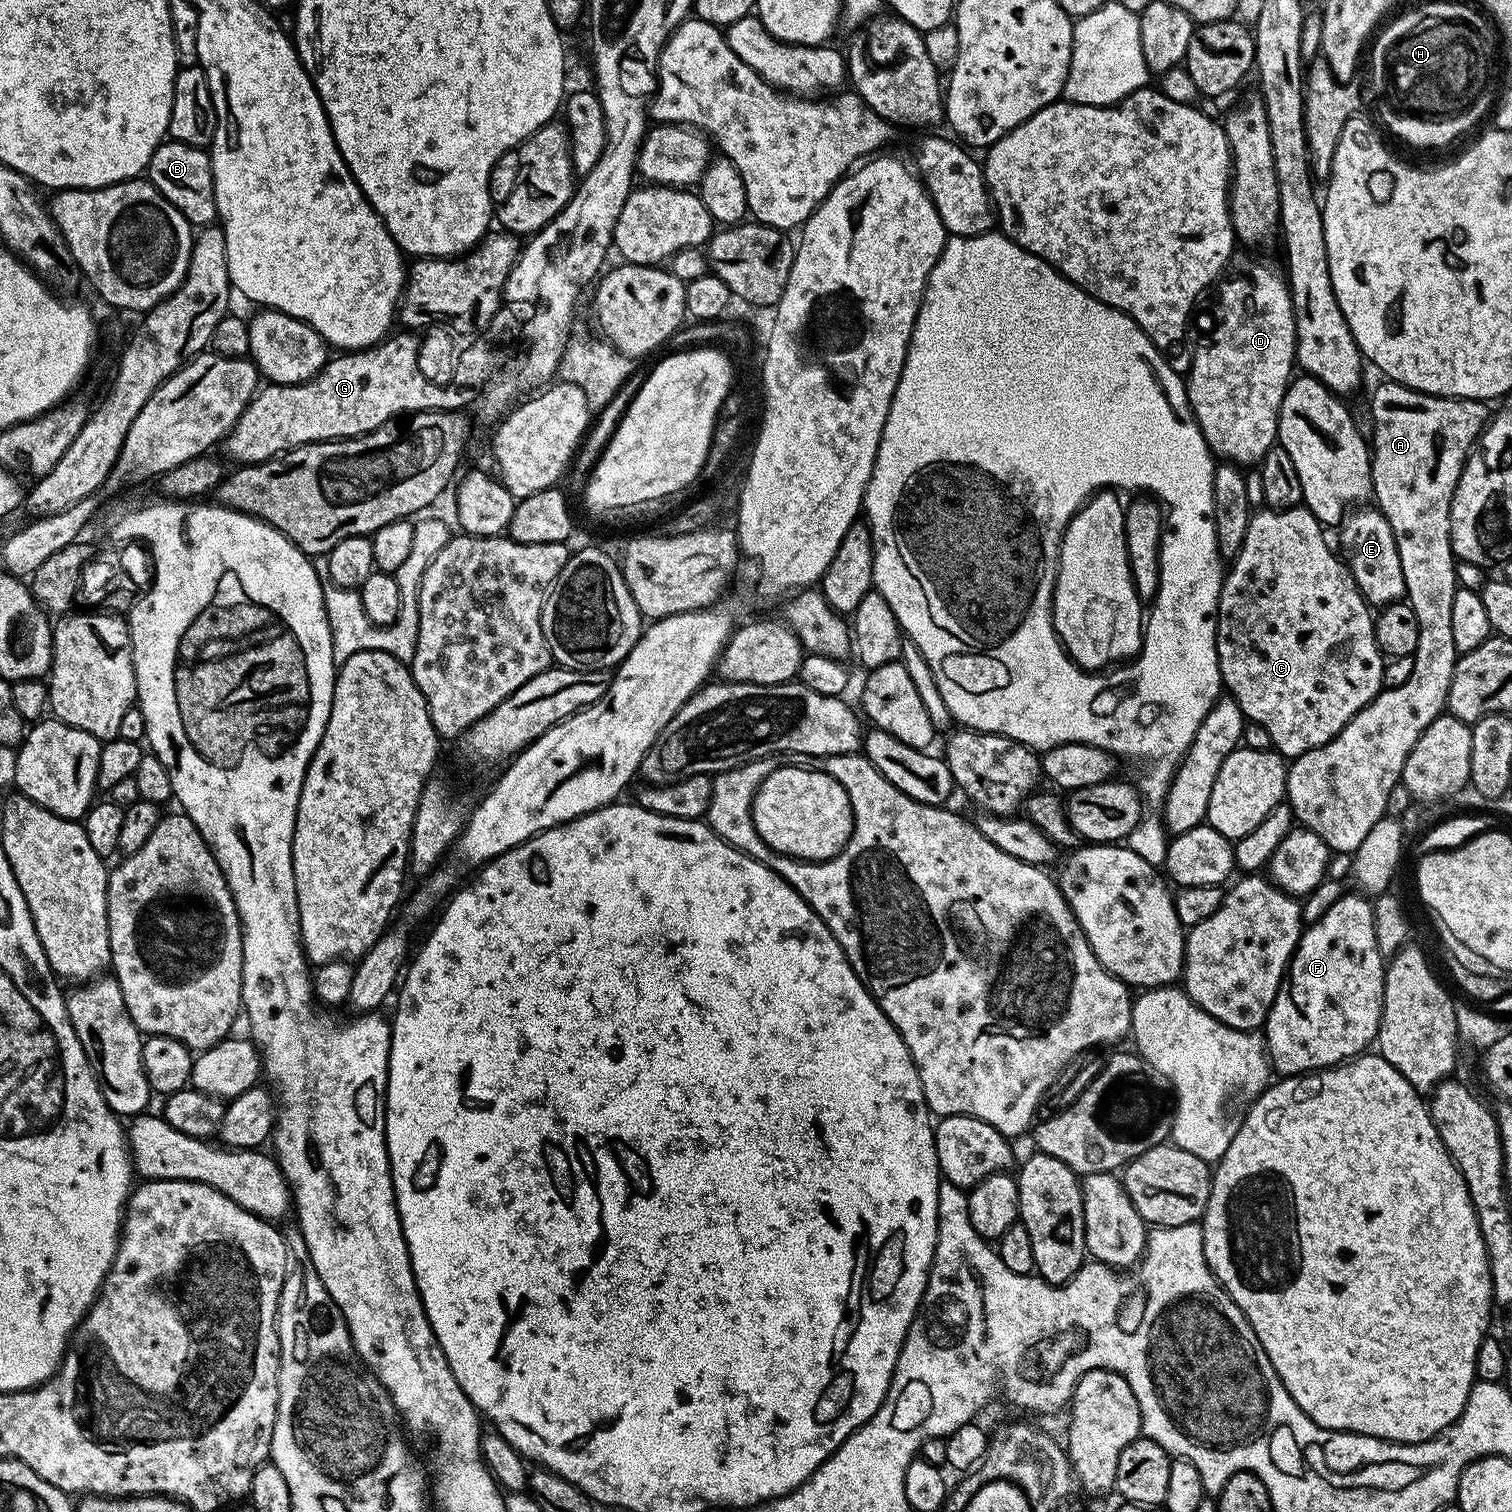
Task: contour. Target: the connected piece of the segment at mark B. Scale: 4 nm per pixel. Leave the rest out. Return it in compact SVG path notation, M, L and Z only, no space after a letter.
M169 139L154 150L146 169L146 176L193 226L208 226L217 219L212 158L205 149Z

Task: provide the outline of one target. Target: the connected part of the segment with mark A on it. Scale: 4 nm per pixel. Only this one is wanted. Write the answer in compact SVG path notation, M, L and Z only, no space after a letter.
M1380 382L1376 389L1372 392L1372 436L1370 432L1370 455L1372 457L1372 496L1374 497L1375 507L1380 509L1380 513L1386 518L1386 522L1390 522L1390 530L1394 534L1394 542L1398 546L1398 562L1402 562L1402 578L1406 578L1406 602L1414 610L1414 615L1418 618L1418 646L1416 651L1412 653L1414 658L1414 670L1410 673L1410 678L1406 678L1406 682L1402 682L1402 686L1394 686L1393 688L1384 688L1379 692L1369 704L1364 707L1361 712L1357 712L1355 716L1349 720L1348 724L1335 738L1328 740L1322 746L1312 748L1308 752L1303 752L1301 756L1295 757L1287 765L1288 783L1286 785L1286 803L1292 807L1293 817L1303 827L1308 828L1318 836L1331 849L1333 853L1347 852L1353 854L1356 852L1366 834L1370 833L1370 828L1374 826L1379 819L1386 816L1388 807L1386 806L1386 798L1390 794L1390 790L1394 790L1396 784L1401 783L1404 774L1404 763L1410 754L1410 750L1414 750L1414 742L1418 742L1418 738L1422 734L1422 730L1426 730L1426 726L1430 726L1430 722L1434 722L1434 718L1438 718L1448 707L1448 695L1450 694L1450 682L1454 678L1454 670L1456 669L1456 661L1458 653L1454 646L1454 594L1458 587L1456 581L1456 555L1452 553L1452 539L1450 538L1450 510L1452 509L1452 495L1458 486L1458 478L1464 469L1464 463L1468 461L1468 453L1476 447L1476 442L1480 438L1490 419L1490 408L1483 400L1458 400L1447 396L1431 396L1425 392L1415 392L1414 389L1406 387L1404 384L1395 382Z

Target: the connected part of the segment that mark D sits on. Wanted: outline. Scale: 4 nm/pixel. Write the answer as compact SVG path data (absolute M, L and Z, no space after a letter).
M1256 260L1234 268L1227 273L1228 280L1226 276L1219 281L1220 321L1209 334L1208 344L1195 345L1186 387L1192 412L1213 457L1229 464L1256 466L1278 440L1282 398L1293 379L1292 368L1296 364L1296 315L1292 290L1281 269L1279 272L1274 265L1259 264Z

